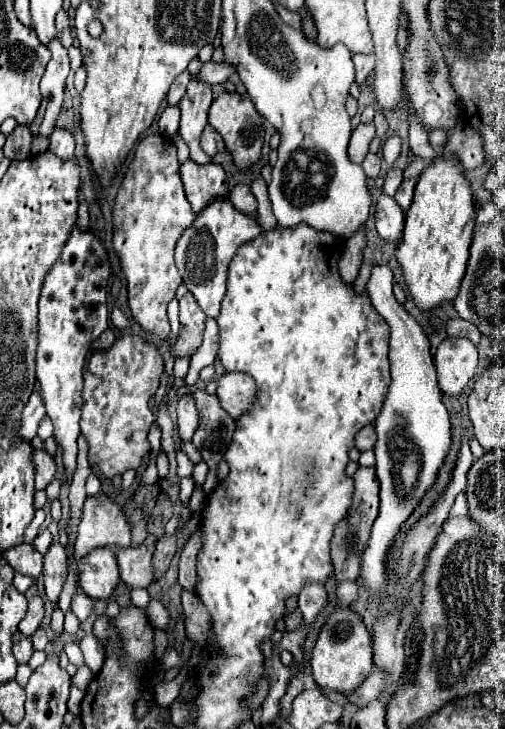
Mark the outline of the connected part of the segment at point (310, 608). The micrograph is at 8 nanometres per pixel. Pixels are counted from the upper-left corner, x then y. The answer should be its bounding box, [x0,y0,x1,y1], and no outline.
[299,583,327,625]

